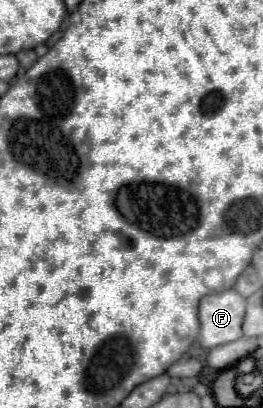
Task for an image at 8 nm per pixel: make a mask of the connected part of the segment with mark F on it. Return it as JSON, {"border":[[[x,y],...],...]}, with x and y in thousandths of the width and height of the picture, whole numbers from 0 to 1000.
{"border":[[[890,708],[768,728],[753,752],[753,782],[760,782],[753,841],[776,855],[814,855],[829,846],[913,831],[928,757],[935,757],[935,733],[905,723]]]}

